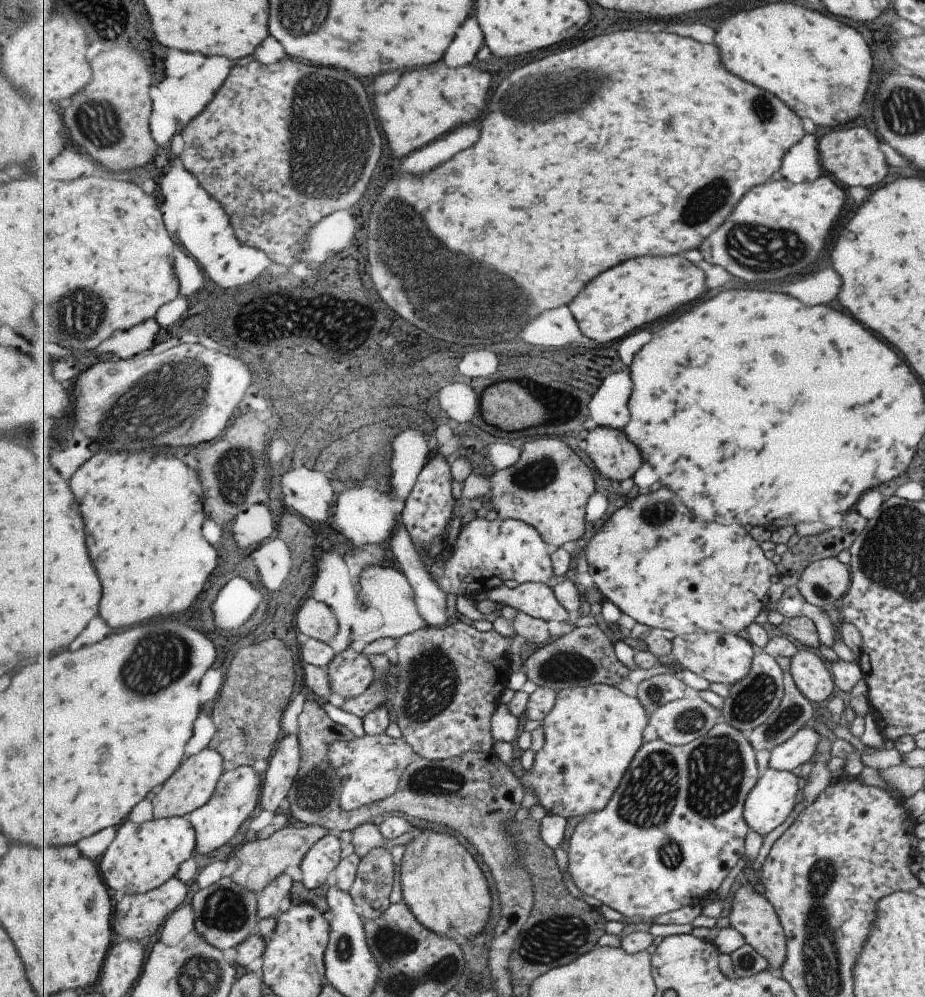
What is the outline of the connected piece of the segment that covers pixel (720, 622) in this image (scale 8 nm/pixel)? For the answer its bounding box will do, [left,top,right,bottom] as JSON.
[585,488,777,635]

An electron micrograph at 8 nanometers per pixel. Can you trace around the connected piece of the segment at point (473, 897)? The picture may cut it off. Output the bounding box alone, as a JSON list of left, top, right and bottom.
[400,831,491,942]

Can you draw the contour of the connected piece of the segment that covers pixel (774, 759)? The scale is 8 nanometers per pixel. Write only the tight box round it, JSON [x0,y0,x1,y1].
[770,727,821,771]

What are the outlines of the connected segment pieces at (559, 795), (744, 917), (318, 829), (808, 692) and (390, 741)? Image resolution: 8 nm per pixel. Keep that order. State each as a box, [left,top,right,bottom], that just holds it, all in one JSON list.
[[520,683,650,818],[729,884,788,972],[233,822,331,892],[790,650,833,702],[328,733,418,811]]

